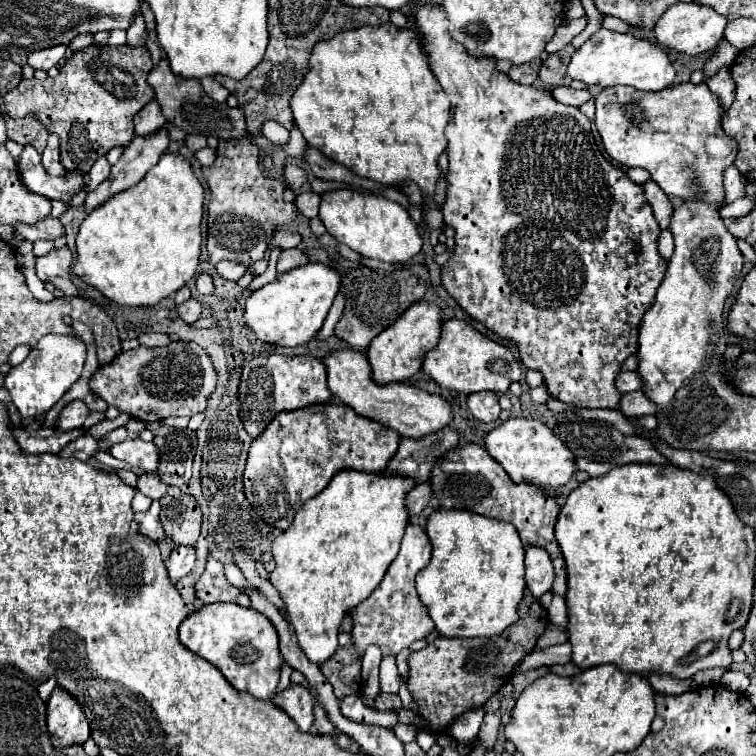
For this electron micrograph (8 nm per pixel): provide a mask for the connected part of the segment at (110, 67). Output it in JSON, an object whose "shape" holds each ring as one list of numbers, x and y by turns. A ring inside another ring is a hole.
{"shape":[[88,46,76,50,60,68,60,74,46,80,22,80,4,96,4,108,12,118,34,114,40,124,60,138,62,166,88,174,92,164,114,146,126,146,134,138,132,118,154,98,146,76,152,68,146,48]]}

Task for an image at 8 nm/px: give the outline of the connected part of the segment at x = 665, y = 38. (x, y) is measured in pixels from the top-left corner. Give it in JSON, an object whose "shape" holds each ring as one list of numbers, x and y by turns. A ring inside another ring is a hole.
{"shape":[[680,2,680,4,670,6,664,12,664,16,654,26,654,32,656,32,656,42,660,46,674,48,678,52,686,52,686,54,694,56,694,54,716,48,716,44,724,38,726,24,728,22,724,20,724,16,720,16,714,8,708,8,708,6,702,6,702,4,696,4,696,2,688,2,688,4]]}

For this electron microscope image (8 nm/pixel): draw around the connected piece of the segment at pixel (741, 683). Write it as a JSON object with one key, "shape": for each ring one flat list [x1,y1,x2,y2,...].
{"shape":[[726,670,726,672,722,674,722,678,720,678,720,684,722,684,724,688,732,690,732,692,746,692,750,680,748,680,748,676,742,674,742,672]]}

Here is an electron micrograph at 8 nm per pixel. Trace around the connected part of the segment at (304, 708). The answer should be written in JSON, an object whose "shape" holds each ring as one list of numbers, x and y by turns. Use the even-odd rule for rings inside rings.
{"shape":[[292,684,284,692,274,696,274,704,282,708,300,728,300,732,308,732,312,722,314,722,314,696,306,686,296,686]]}

